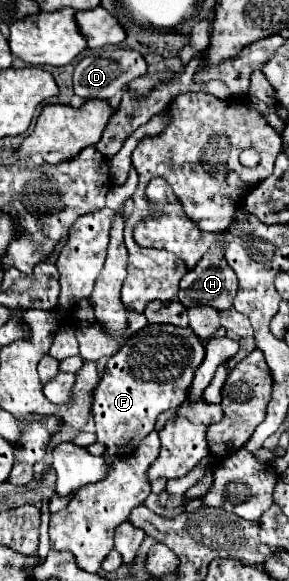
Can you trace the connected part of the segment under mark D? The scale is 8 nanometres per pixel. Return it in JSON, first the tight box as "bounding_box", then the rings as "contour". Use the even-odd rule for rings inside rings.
{"bounding_box":[74,49,146,101],"contour":[[[98,49],[98,51],[88,51],[86,57],[82,57],[74,69],[74,93],[82,101],[90,99],[110,99],[118,91],[124,91],[126,85],[134,77],[146,75],[146,61],[138,51],[128,51],[128,49]]]}

